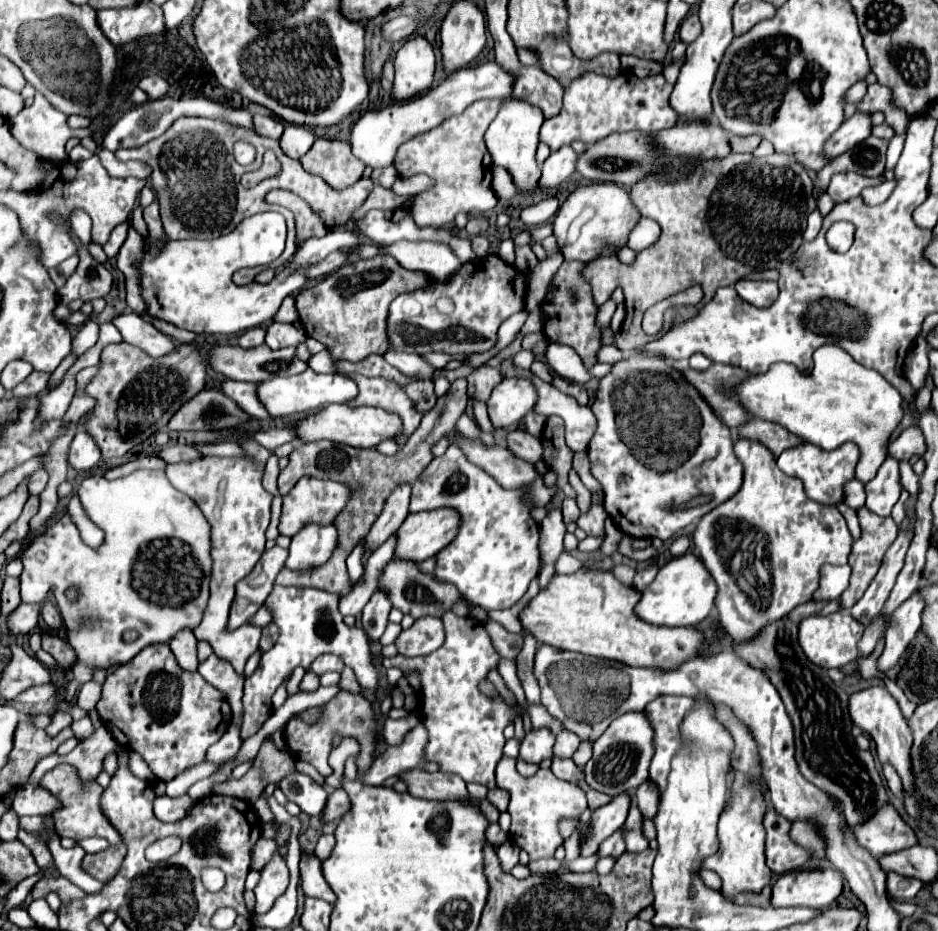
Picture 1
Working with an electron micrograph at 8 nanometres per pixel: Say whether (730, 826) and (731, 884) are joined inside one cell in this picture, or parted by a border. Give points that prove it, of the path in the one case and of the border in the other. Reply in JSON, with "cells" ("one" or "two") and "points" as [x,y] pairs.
{"cells":"one","points":[[737,855]]}

